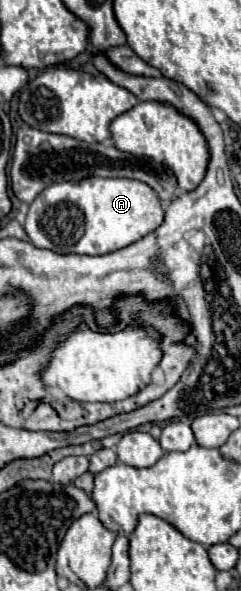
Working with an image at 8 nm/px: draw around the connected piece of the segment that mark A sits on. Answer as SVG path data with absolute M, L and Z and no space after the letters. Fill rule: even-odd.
M82 179L76 183L54 183L44 189L26 215L24 231L32 245L62 255L106 255L124 249L152 233L164 221L158 195L146 183L134 179Z

